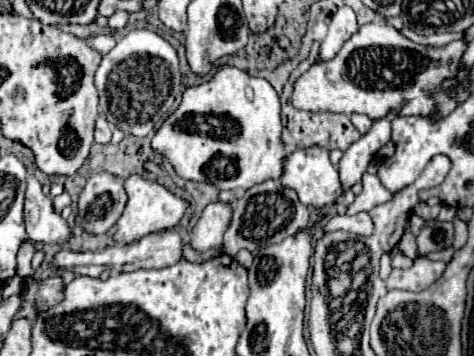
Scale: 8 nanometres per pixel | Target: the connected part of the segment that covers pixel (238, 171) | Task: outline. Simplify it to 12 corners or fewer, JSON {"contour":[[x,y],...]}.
{"contour":[[220,65],[150,147],[178,177],[246,191],[282,175],[280,99]]}

